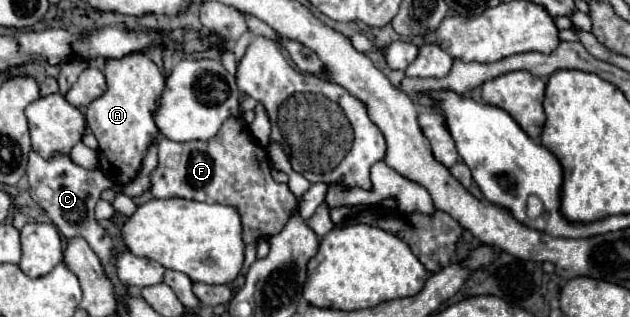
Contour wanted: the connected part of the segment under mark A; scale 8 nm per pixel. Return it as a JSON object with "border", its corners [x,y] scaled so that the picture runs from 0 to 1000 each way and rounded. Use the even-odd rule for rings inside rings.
{"border":[[[206,167],[206,174],[197,174],[190,186],[168,186],[165,205],[162,205],[162,224],[168,237],[168,287],[149,312],[140,344],[137,344],[137,382],[140,382],[140,401],[146,407],[146,420],[152,426],[159,464],[156,464],[156,514],[159,514],[159,533],[181,571],[181,577],[190,577],[190,584],[200,584],[206,577],[219,539],[222,539],[222,521],[225,521],[225,502],[229,502],[229,483],[232,483],[232,464],[238,457],[238,445],[251,426],[251,407],[244,394],[244,375],[241,375],[241,350],[248,344],[248,319],[260,281],[260,237],[254,224],[254,211],[232,174],[232,167]]]}

